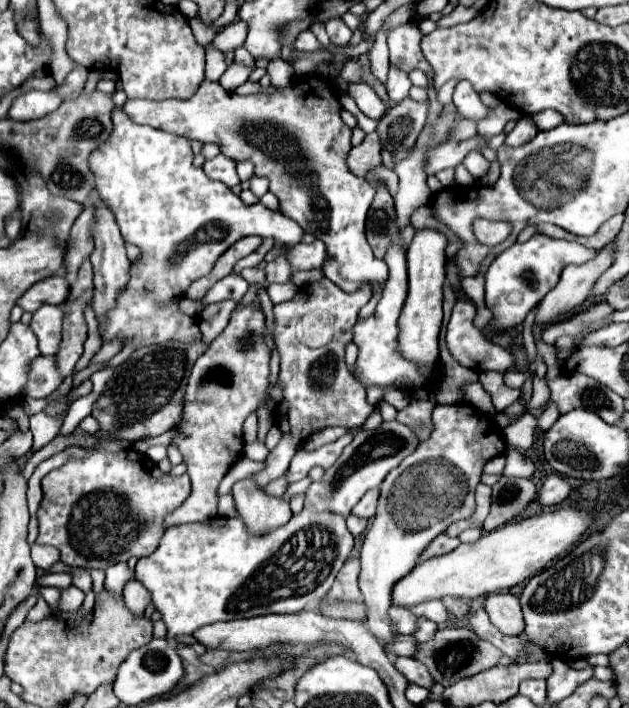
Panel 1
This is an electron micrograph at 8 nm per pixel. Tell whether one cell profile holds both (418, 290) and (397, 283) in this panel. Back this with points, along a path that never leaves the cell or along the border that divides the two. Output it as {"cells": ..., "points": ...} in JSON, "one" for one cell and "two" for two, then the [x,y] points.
{"cells":"two","points":[[405,248],[408,295],[398,322],[399,351],[407,359],[417,362],[422,367],[422,370]]}

